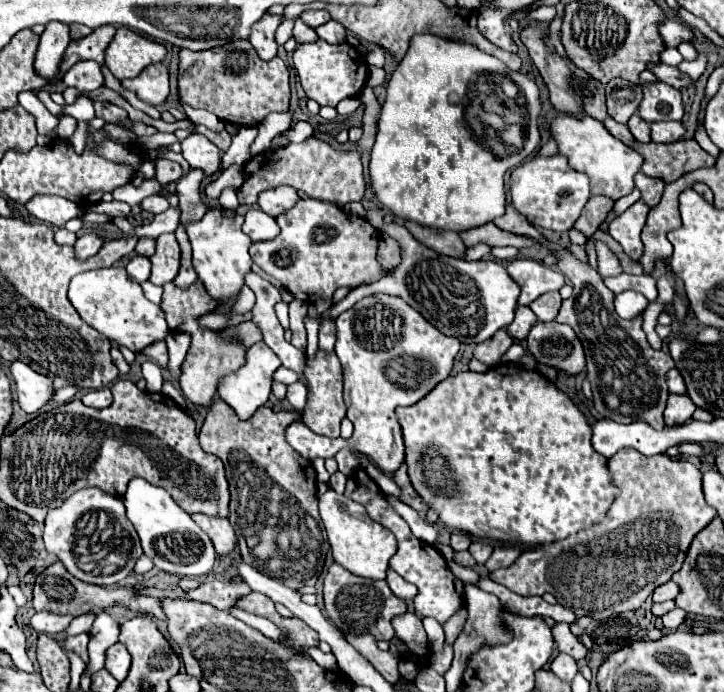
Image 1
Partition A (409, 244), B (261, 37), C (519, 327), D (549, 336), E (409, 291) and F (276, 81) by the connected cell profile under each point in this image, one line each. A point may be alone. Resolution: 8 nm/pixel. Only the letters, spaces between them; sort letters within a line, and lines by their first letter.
A E
B
C
D
F

